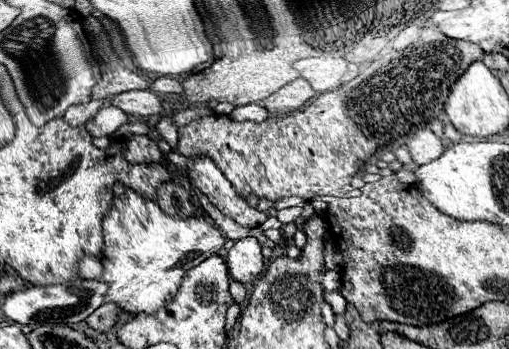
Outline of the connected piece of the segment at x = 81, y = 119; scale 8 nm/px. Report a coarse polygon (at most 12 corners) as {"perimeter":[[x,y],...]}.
{"perimeter":[[88,101],[72,105],[64,121],[80,127],[100,111],[104,101]]}

